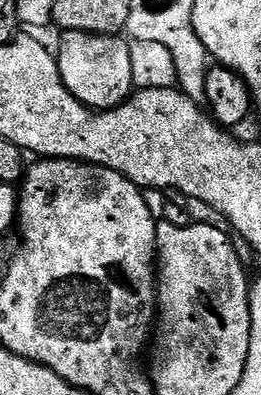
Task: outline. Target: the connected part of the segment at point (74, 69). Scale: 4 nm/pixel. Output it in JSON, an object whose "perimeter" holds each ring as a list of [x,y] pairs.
{"perimeter":[[[62,32],[56,59],[64,86],[91,110],[109,110],[125,104],[135,91],[130,46],[121,35],[97,36],[91,32]]]}

